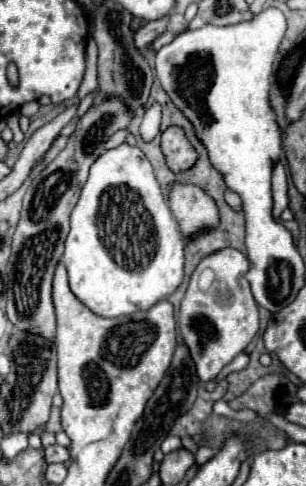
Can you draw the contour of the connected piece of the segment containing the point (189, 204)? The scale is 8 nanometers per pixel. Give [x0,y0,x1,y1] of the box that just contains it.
[168,181,220,243]

